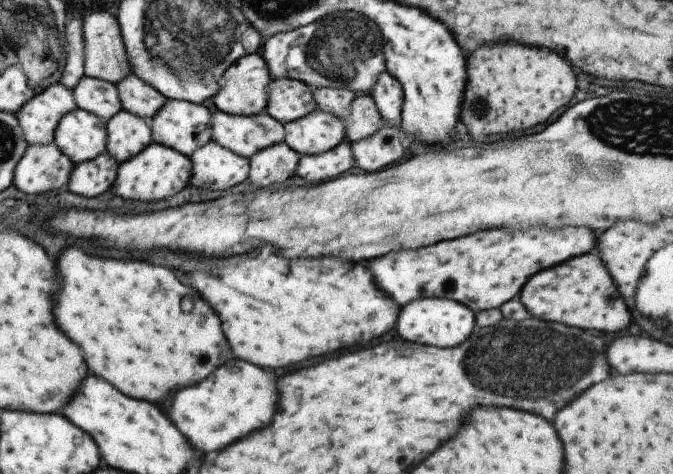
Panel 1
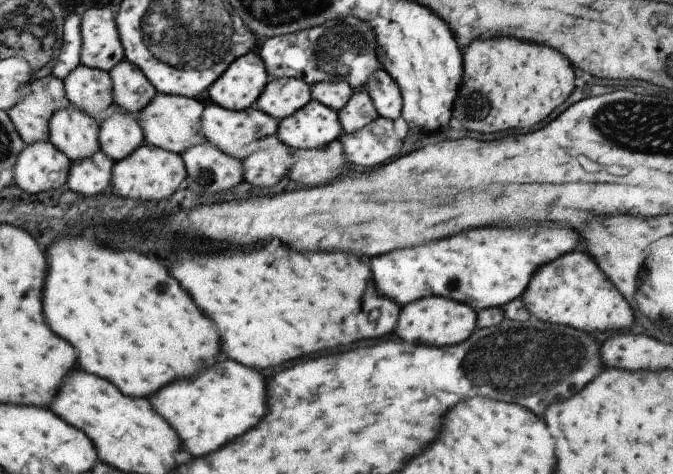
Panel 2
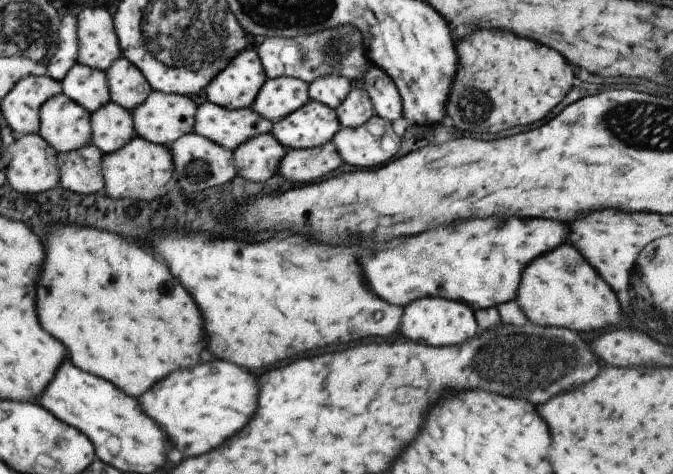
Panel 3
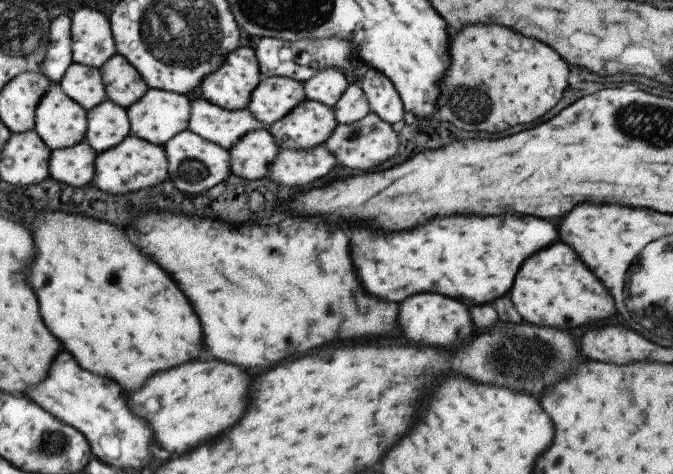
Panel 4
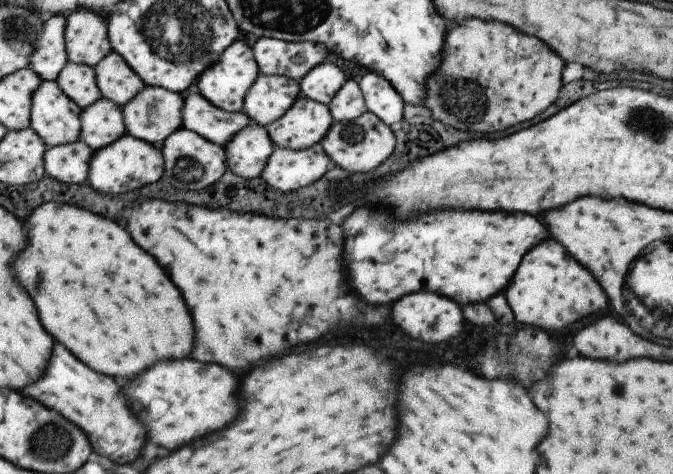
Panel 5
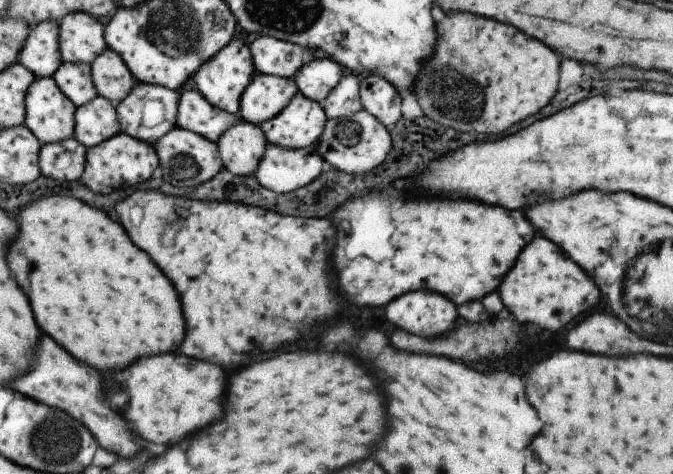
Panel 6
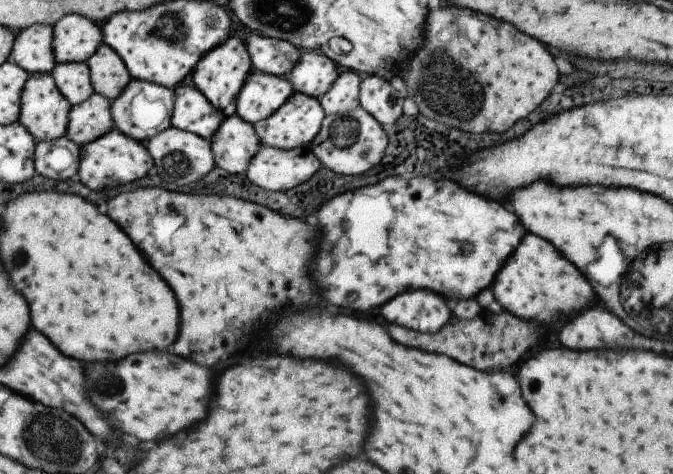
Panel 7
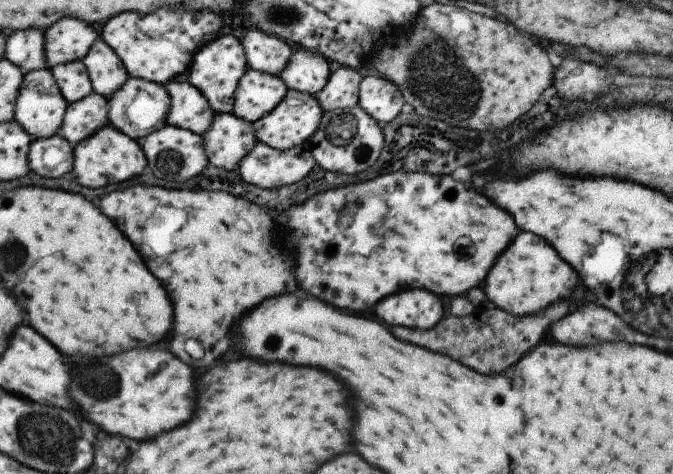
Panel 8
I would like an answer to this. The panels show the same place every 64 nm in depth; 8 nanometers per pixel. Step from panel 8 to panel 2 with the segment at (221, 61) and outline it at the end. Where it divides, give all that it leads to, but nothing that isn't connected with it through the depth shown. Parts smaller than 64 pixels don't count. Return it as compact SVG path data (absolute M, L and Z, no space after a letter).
M258 54L237 57L209 86L206 99L230 111L247 110L257 102L269 76Z

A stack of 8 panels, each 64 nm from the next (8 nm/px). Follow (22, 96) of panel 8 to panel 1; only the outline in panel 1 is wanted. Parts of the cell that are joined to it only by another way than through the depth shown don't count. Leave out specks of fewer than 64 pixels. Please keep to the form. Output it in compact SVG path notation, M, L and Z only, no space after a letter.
M84 110L67 112L57 122L52 142L73 164L87 162L105 150L105 123Z

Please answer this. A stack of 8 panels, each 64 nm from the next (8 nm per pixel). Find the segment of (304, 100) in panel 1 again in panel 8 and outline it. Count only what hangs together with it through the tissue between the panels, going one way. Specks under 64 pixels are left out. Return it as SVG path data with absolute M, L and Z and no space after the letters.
M247 67L233 94L232 113L241 120L255 122L283 100L287 89L278 76Z

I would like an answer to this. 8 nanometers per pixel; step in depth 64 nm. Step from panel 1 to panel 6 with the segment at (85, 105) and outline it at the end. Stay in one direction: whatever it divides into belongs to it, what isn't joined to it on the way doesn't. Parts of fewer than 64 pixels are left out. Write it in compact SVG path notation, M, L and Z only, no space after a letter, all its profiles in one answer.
M61 63L55 70L52 79L69 101L75 107L85 106L97 96L91 82L91 72L85 63Z

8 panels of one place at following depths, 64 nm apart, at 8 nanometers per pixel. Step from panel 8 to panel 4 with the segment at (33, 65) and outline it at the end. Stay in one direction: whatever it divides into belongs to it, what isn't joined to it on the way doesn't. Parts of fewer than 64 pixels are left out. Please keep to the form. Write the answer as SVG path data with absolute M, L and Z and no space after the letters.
M57 16L49 22L47 30L47 46L45 56L39 64L41 73L49 82L58 84L71 60L71 34L69 34L71 20L67 16Z

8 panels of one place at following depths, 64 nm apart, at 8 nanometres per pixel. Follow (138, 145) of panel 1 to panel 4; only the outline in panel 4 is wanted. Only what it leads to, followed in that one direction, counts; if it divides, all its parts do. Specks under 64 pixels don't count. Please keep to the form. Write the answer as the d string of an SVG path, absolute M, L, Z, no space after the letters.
M109 99L103 100L91 110L86 110L86 122L84 140L96 153L117 146L130 134L126 109Z

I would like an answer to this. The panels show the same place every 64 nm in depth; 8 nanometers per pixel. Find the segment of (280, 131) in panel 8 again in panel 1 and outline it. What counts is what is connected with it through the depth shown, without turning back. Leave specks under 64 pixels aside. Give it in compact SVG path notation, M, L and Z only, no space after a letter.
M314 105L291 122L284 122L283 143L300 156L325 152L346 138L342 119Z

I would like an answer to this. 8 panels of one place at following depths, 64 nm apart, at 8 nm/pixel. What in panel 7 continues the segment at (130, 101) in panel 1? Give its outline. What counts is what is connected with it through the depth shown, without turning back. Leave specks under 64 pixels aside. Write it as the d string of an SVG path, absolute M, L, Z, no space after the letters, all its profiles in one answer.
M103 42L84 63L88 68L92 89L107 100L115 100L129 84L130 76L123 61Z

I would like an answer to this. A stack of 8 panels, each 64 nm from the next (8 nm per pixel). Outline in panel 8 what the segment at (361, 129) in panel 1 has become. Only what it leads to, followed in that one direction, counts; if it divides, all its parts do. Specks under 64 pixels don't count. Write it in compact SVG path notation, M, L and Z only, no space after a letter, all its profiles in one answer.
M349 67L333 70L325 86L314 94L322 110L345 110L357 105L358 86L363 75L364 72Z

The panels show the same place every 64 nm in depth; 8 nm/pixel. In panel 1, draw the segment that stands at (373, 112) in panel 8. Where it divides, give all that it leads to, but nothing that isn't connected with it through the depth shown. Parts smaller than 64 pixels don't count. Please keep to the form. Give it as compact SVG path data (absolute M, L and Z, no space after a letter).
M382 72L377 76L370 94L381 118L396 127L401 122L402 96L399 82L387 72Z

